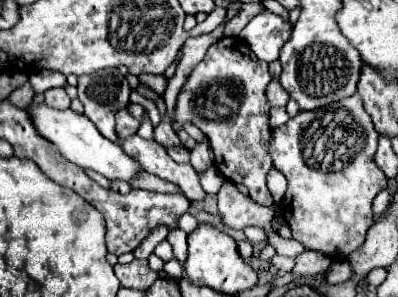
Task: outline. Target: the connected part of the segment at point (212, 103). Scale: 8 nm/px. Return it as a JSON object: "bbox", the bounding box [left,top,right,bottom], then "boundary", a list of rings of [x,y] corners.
{"bbox":[172,38,274,206],"boundary":[[[222,38],[208,48],[206,58],[196,64],[186,78],[176,98],[172,124],[174,132],[180,132],[184,124],[198,126],[212,146],[214,164],[222,176],[230,182],[244,184],[250,196],[264,206],[274,204],[266,188],[266,174],[272,166],[272,160],[268,152],[270,104],[264,92],[270,80],[268,64],[258,60],[244,42]]]}

